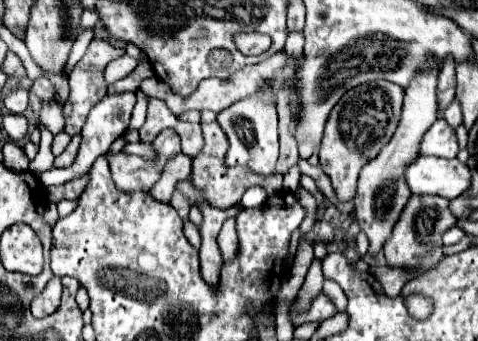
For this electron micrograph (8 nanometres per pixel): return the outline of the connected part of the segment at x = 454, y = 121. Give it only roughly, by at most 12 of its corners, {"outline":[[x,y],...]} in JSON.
{"outline":[[456,101],[444,113],[452,129],[462,123],[460,107]]}

